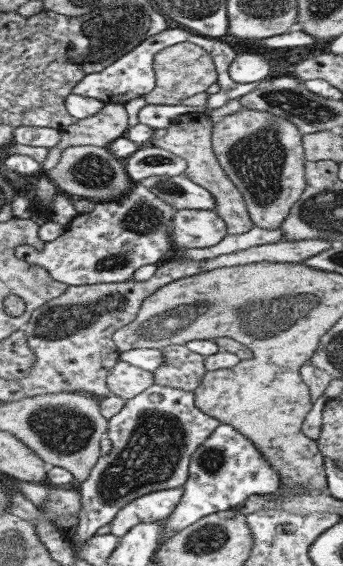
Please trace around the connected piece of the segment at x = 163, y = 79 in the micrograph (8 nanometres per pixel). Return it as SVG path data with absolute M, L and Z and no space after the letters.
M177 43L163 48L154 56L155 89L145 95L147 105L179 106L181 101L206 92L217 83L218 75L212 56L193 43Z

